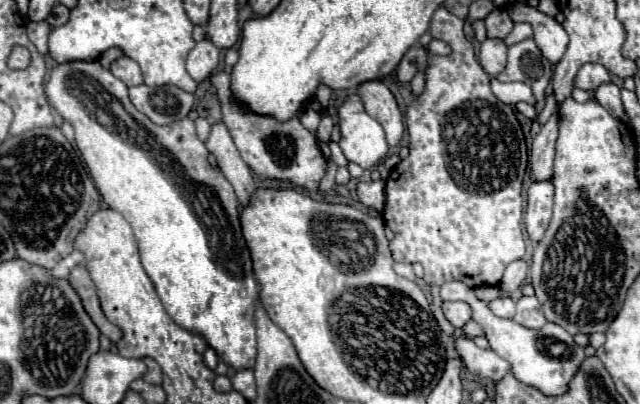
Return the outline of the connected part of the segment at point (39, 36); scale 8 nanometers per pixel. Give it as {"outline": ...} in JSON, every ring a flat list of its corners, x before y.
{"outline":[[29,21,27,23,27,35,29,35,31,43,37,47,37,51,41,55,47,55,47,37,49,37,49,33,51,33,51,29,45,21,41,21,41,23]]}

